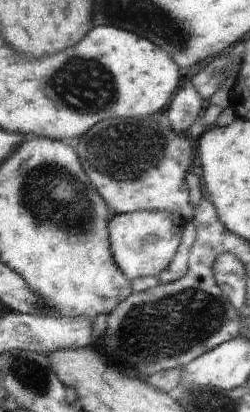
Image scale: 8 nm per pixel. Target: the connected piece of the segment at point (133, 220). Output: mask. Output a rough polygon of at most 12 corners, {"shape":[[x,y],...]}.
{"shape":[[176,211],[112,214],[114,263],[158,278],[180,245]]}

